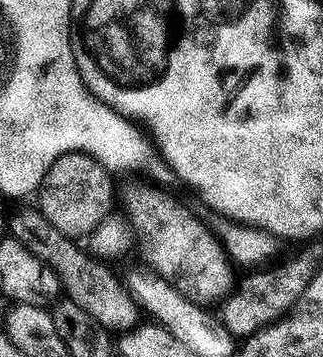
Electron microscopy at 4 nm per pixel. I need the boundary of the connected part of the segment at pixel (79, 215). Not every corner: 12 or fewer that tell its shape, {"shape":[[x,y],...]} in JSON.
{"shape":[[87,153],[48,167],[37,208],[65,237],[111,216],[116,185]]}

